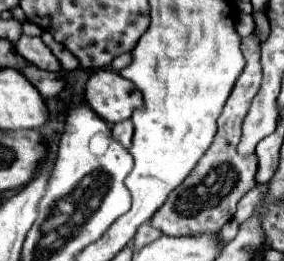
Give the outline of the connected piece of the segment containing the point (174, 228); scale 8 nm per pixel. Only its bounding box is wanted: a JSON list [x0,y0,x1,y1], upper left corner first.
[151,29,261,237]

